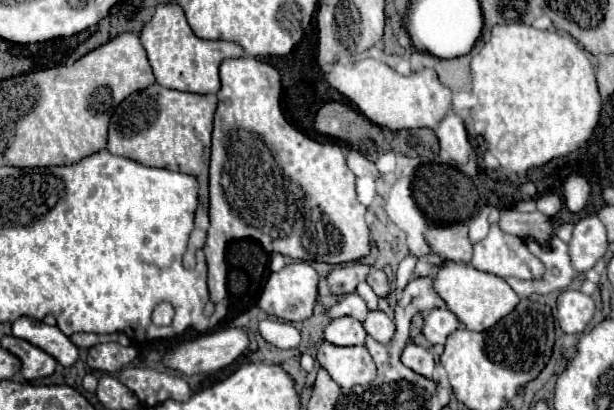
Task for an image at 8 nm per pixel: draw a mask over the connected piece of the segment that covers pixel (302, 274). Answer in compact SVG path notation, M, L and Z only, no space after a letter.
M307 261L289 263L279 273L271 273L271 277L263 289L263 295L259 299L259 307L265 313L269 313L281 321L287 321L287 323L305 321L313 315L313 307L317 301L317 283L319 283L319 275Z

